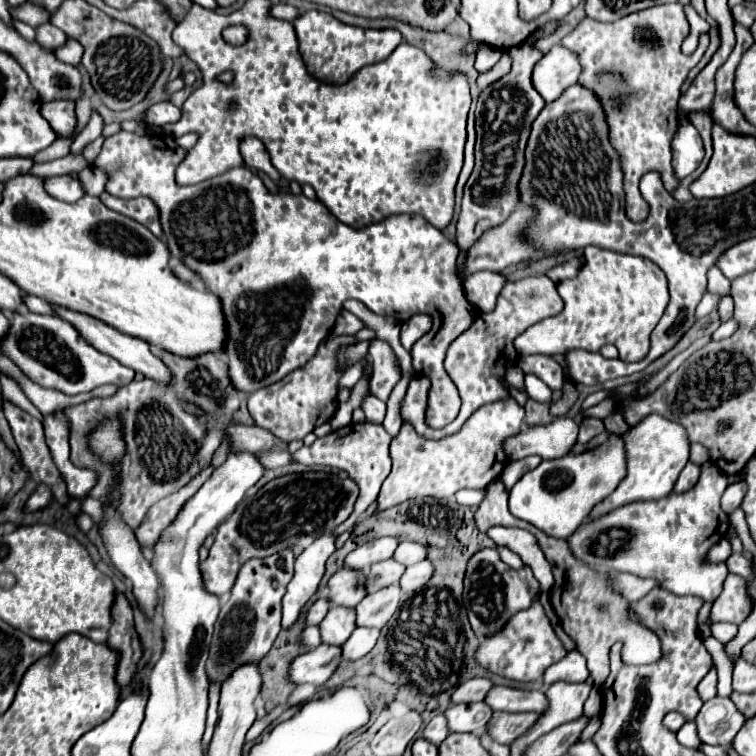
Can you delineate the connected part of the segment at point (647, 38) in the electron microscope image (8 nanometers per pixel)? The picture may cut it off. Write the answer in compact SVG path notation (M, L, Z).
M662 4L648 10L628 14L616 22L604 24L584 18L572 34L562 38L562 46L576 52L582 74L578 78L584 88L592 88L604 104L608 116L610 144L620 156L626 192L626 216L632 222L646 220L650 208L642 198L638 184L648 172L658 172L664 188L674 194L680 180L672 170L670 142L678 130L680 88L688 72L700 62L708 48L708 34L700 34L698 50L682 54L680 46L690 34L690 24L682 4Z

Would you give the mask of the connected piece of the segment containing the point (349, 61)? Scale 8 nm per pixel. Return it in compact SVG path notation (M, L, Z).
M308 10L300 14L293 25L300 42L300 54L310 74L328 84L348 82L352 74L358 72L362 66L376 64L388 58L390 52L402 42L402 36L398 30L364 30L364 28L344 24L332 14L318 12L318 10Z

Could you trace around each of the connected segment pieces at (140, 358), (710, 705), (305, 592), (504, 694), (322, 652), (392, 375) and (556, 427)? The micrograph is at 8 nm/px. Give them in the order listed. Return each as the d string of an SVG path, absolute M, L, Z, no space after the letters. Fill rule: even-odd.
M56 304L52 306L52 310L56 312L56 316L60 316L60 318L68 320L70 324L74 324L74 328L80 328L80 332L84 332L84 340L88 340L88 344L92 344L94 348L100 348L100 352L104 352L104 354L120 360L120 364L132 368L134 372L142 372L144 376L154 378L154 380L158 380L158 382L166 382L166 384L168 384L168 382L172 380L170 370L164 366L164 362L162 362L160 358L156 358L156 356L150 352L150 346L148 346L144 340L132 338L132 336L128 336L128 334L120 334L116 328L112 328L112 326L108 326L108 324L104 324L102 320L96 320L96 318L92 318L92 316L84 316L82 312L72 312L72 310L60 308L60 306L56 306Z
M716 696L704 702L694 722L698 726L698 736L704 744L726 748L732 744L746 718L730 698Z
M332 534L318 538L296 558L296 572L282 598L282 628L290 630L300 618L304 606L318 592L320 580L326 572L326 560L336 550Z
M494 686L486 696L486 704L492 710L500 710L500 712L542 714L548 706L548 698L542 690L518 690L518 688Z
M320 644L318 648L298 656L290 666L290 678L296 684L322 686L342 662L342 646Z
M374 338L370 342L368 354L372 358L370 390L372 390L372 394L376 398L388 400L392 388L402 378L402 370L398 366L398 358L396 358L394 350L390 348L390 344L384 342L384 340L380 340L380 338Z
M560 416L548 426L528 426L512 440L504 440L504 452L508 452L508 460L520 460L530 454L546 460L562 458L576 444L576 436L578 424L568 416Z

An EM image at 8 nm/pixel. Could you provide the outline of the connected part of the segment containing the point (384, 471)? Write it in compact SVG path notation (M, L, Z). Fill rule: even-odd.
M364 422L364 424L348 424L340 430L330 432L324 438L316 438L316 442L312 446L302 446L298 452L294 452L296 462L306 464L306 466L334 466L334 468L340 468L340 470L348 472L348 476L352 480L356 480L358 486L360 486L360 496L356 500L356 508L352 512L352 516L342 526L338 526L333 531L336 537L350 530L350 528L354 528L354 524L362 520L368 506L376 500L376 496L380 492L380 486L382 486L382 480L390 472L390 452L388 452L390 440L392 440L392 436L388 436L388 432L384 430L382 424Z

